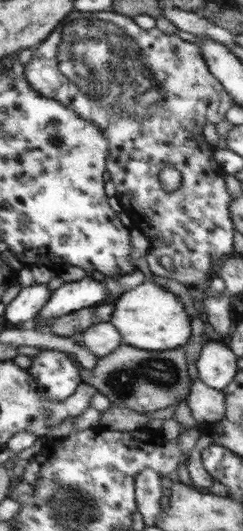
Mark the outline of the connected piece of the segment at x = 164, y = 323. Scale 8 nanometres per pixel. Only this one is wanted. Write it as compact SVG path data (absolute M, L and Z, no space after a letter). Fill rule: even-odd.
M146 256L135 261L136 268L144 274L144 282L140 286L126 291L114 303L116 305L111 323L116 326L123 336L125 344L144 350L177 349L192 336L192 322L184 304L178 296L169 292L151 279L152 272Z

